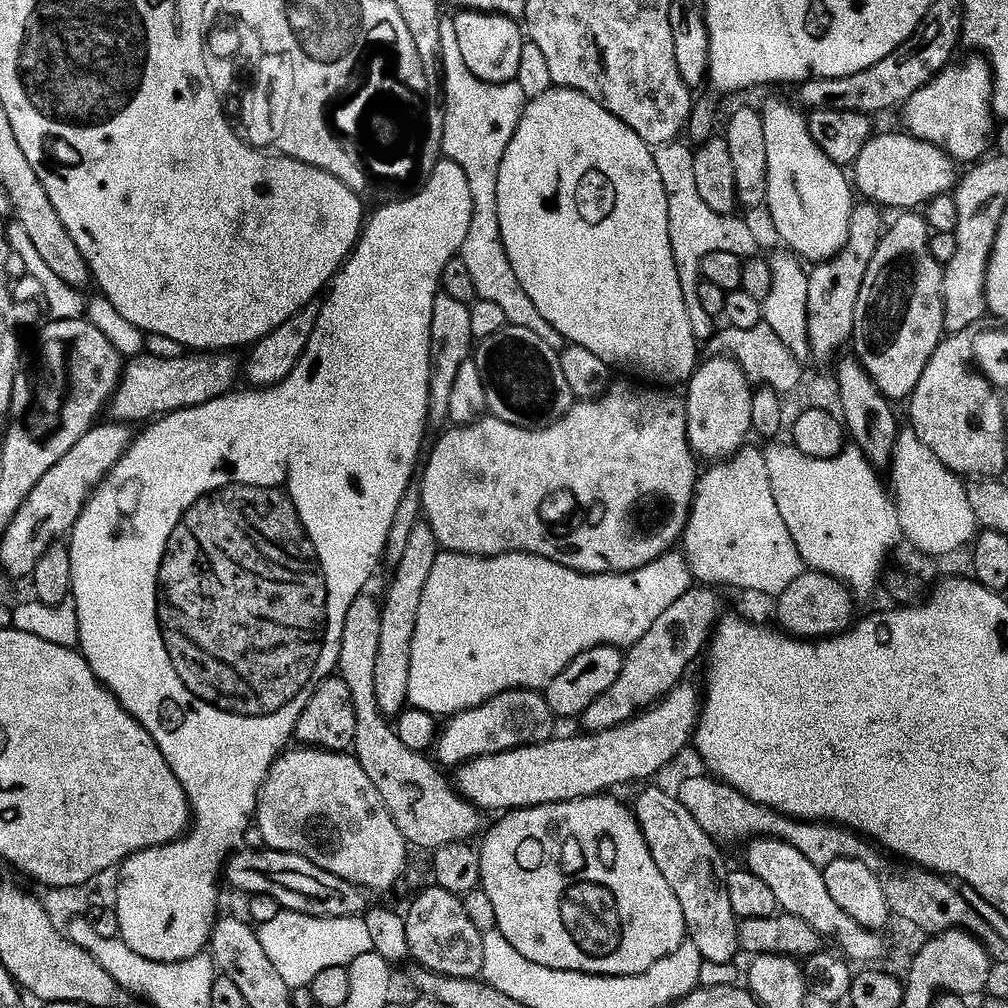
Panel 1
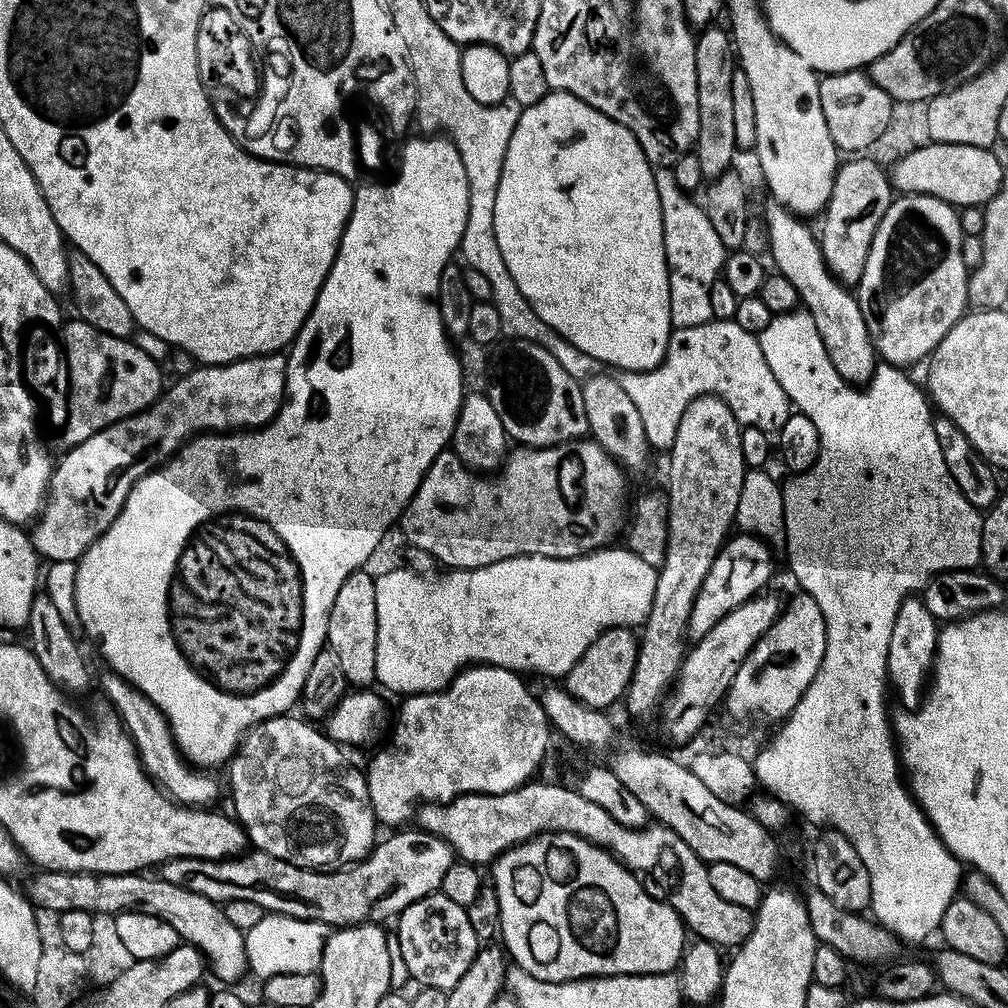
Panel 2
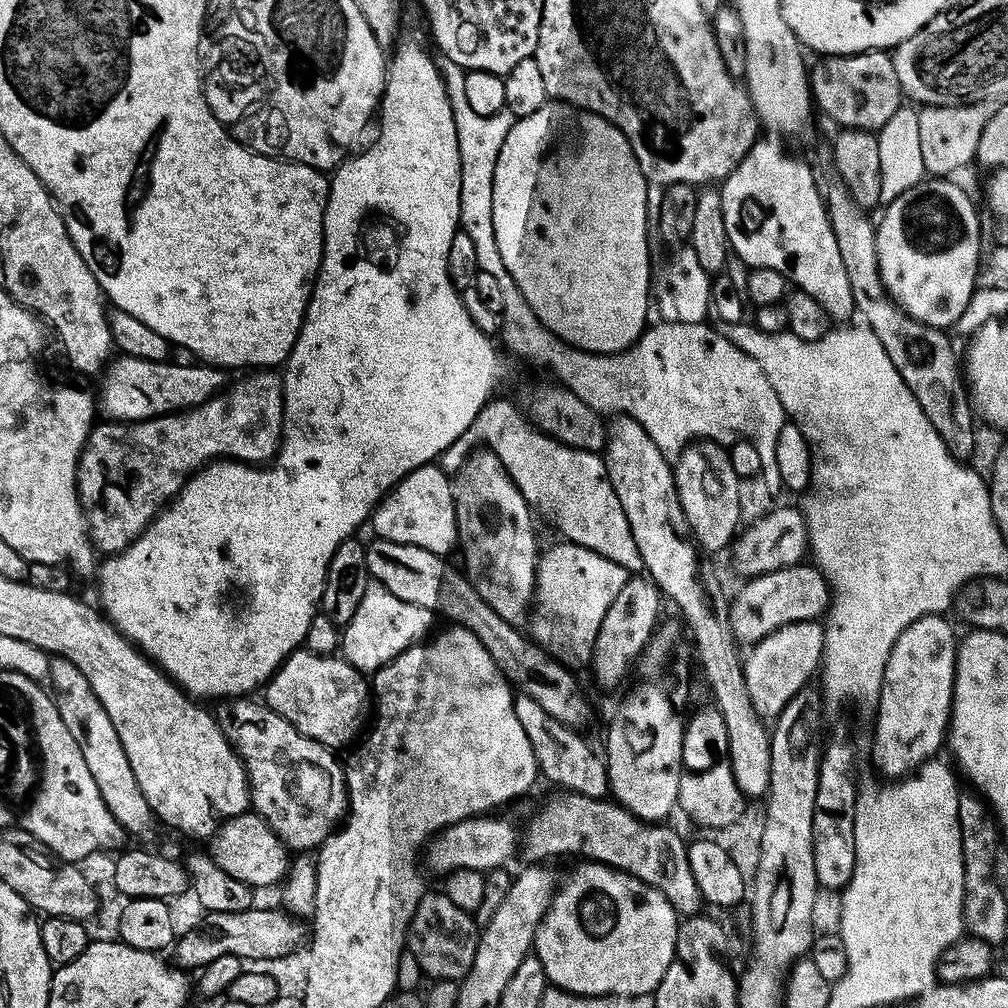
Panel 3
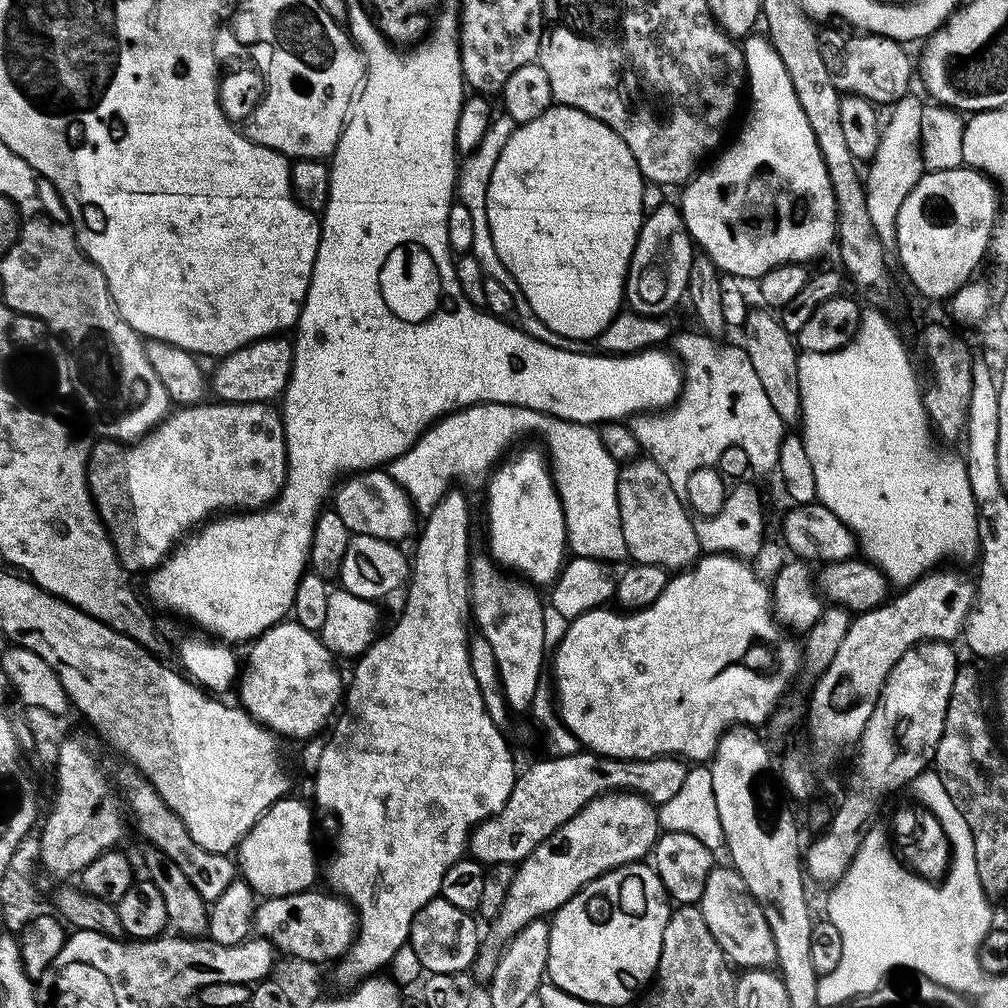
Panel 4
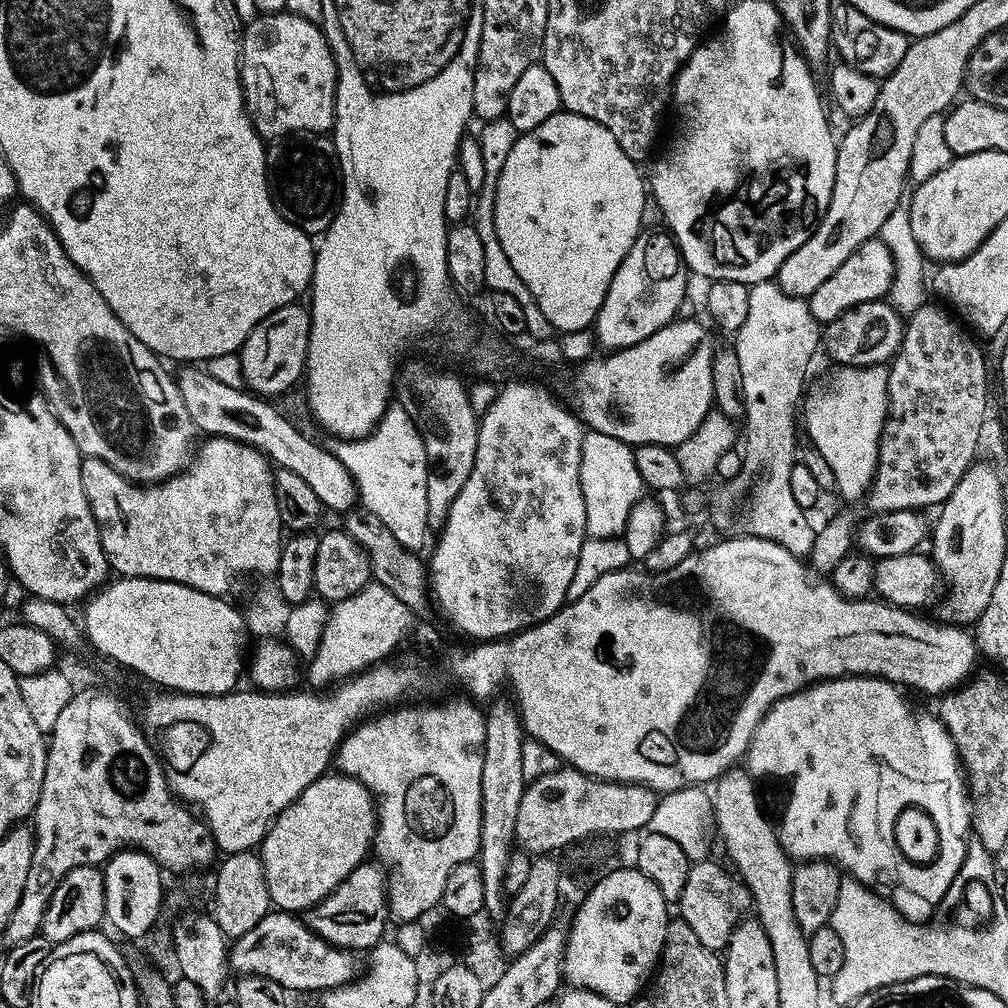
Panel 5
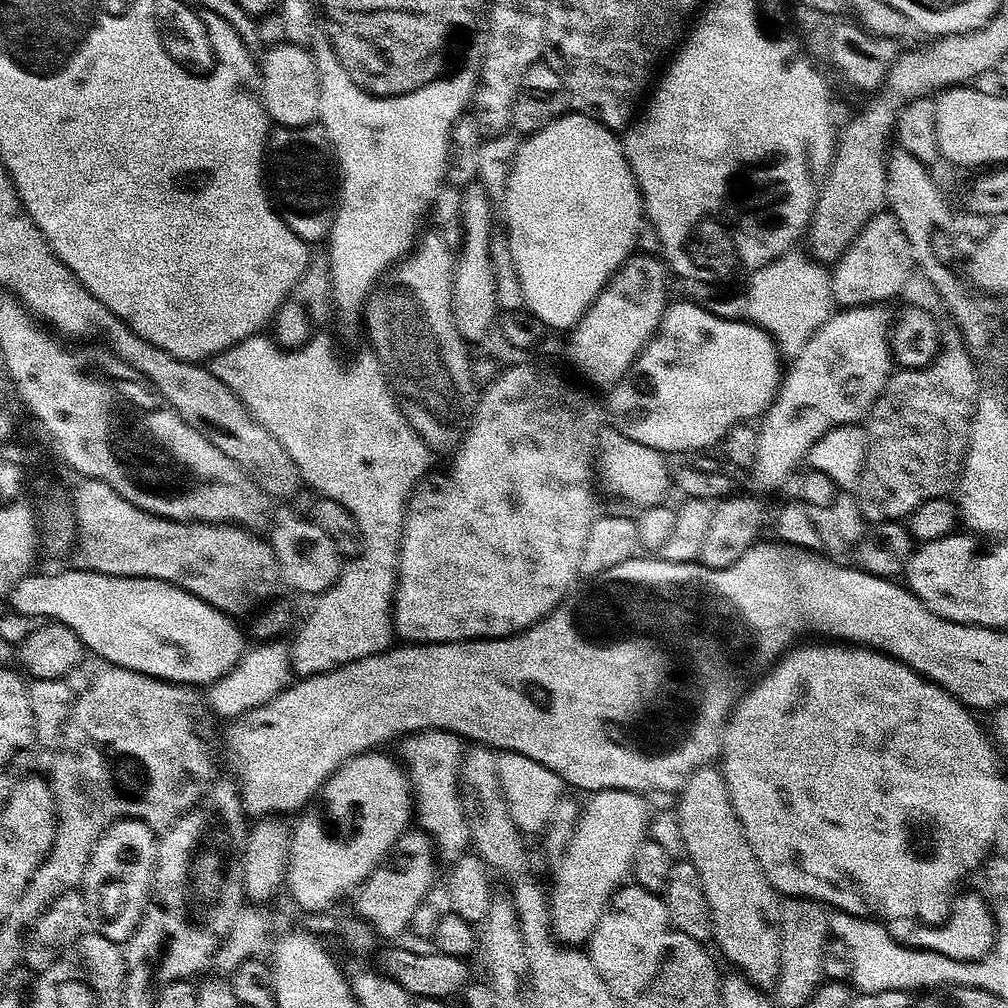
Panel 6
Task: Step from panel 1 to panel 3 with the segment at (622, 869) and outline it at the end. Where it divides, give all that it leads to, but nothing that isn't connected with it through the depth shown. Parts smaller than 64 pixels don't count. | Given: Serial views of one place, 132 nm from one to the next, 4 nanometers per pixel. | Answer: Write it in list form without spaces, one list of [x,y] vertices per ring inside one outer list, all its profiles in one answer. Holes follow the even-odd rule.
[[[583,862],[559,881],[536,928],[534,954],[542,962],[547,983],[574,996],[639,996],[655,993],[662,974],[676,956],[678,913],[656,888],[607,864]]]

